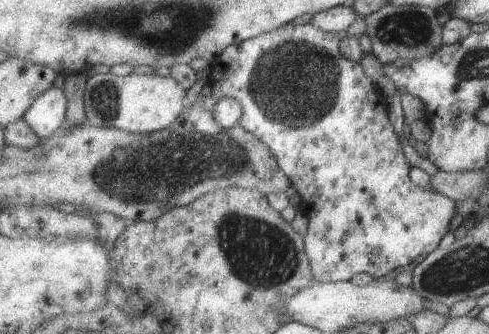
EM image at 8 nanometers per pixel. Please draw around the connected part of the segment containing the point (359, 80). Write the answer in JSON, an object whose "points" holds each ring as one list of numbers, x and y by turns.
{"points":[[311,23,306,25,292,25,280,27,278,30,262,33,259,37,251,38,243,43,234,44,228,47,209,69,209,84,212,87,212,95,217,102,225,98,231,98,240,103,243,110,239,125,250,131,257,139,264,141,270,150,277,157,279,167,286,173,292,186,301,197,301,209,304,215,310,220,310,225,305,237,305,251,309,256,310,264,313,269,313,275,316,281,325,282,350,282,357,274,369,274,378,279,391,271,400,271,411,268,414,261,420,255,432,254,438,250,442,239,450,231,450,223,457,212,457,203,438,194,435,190,422,189,410,179,412,171,402,143,394,131,394,125,390,121,388,113,388,98,376,86,376,83,364,73,362,65,357,62,345,59,341,51,344,35,340,33,326,33,326,31,317,29]]}

